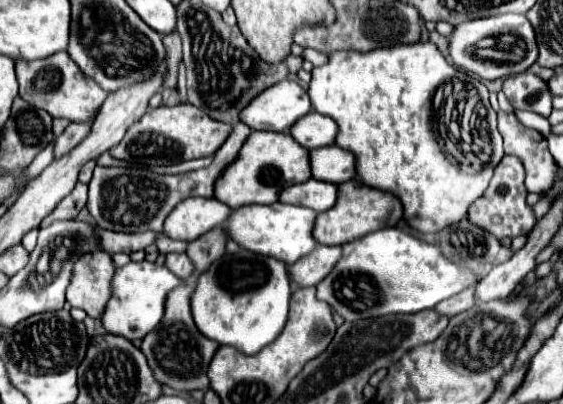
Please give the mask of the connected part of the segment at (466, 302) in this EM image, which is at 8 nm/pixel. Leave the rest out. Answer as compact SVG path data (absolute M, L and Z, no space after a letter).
M469 288L469 290L463 290L461 294L457 294L453 298L447 298L445 302L439 302L435 306L435 310L439 314L447 314L451 318L451 316L455 316L459 312L465 312L465 310L473 308L473 306L475 306L475 302L473 302L473 288Z

